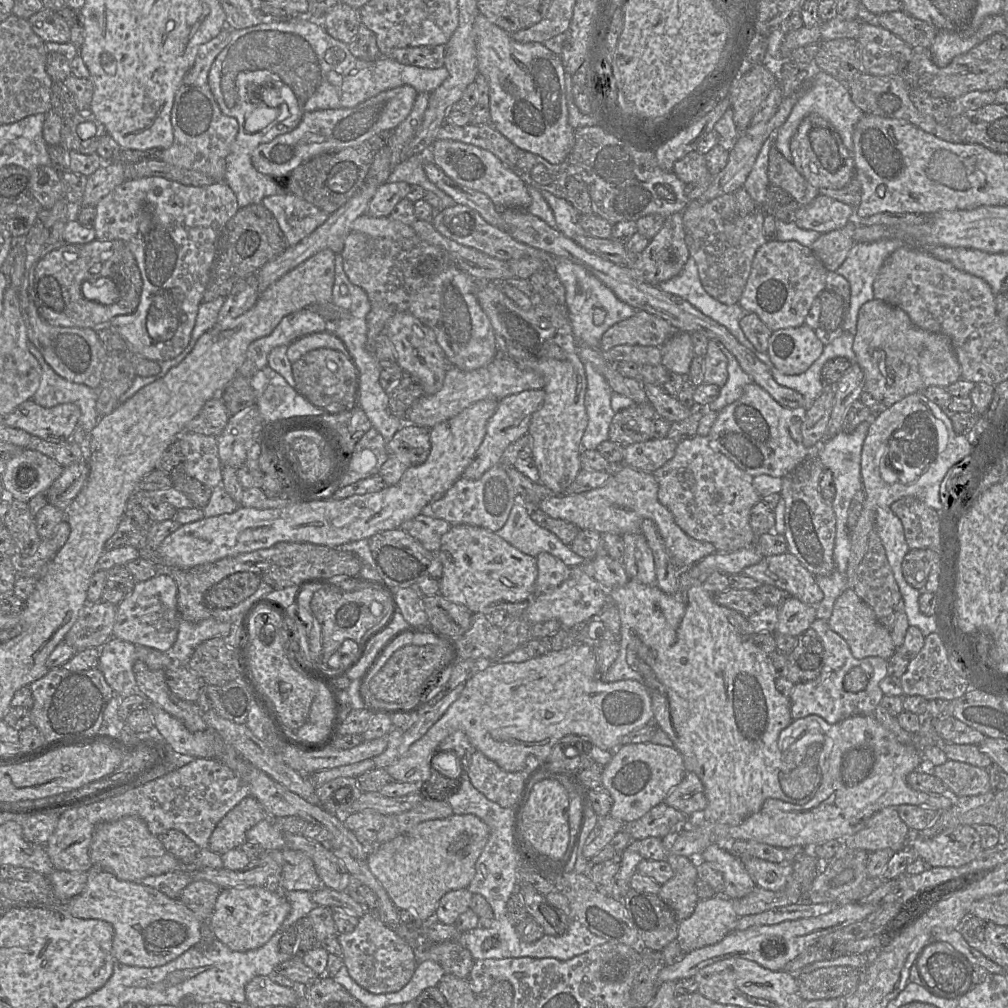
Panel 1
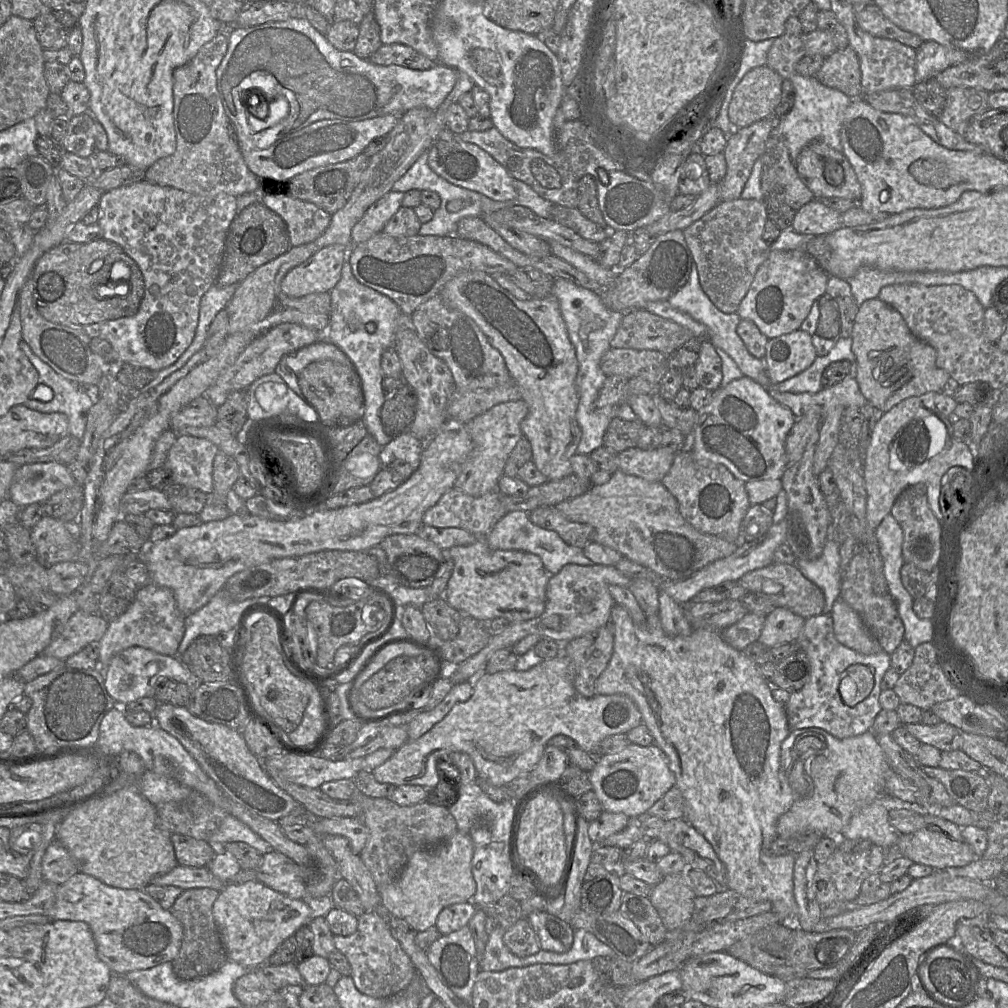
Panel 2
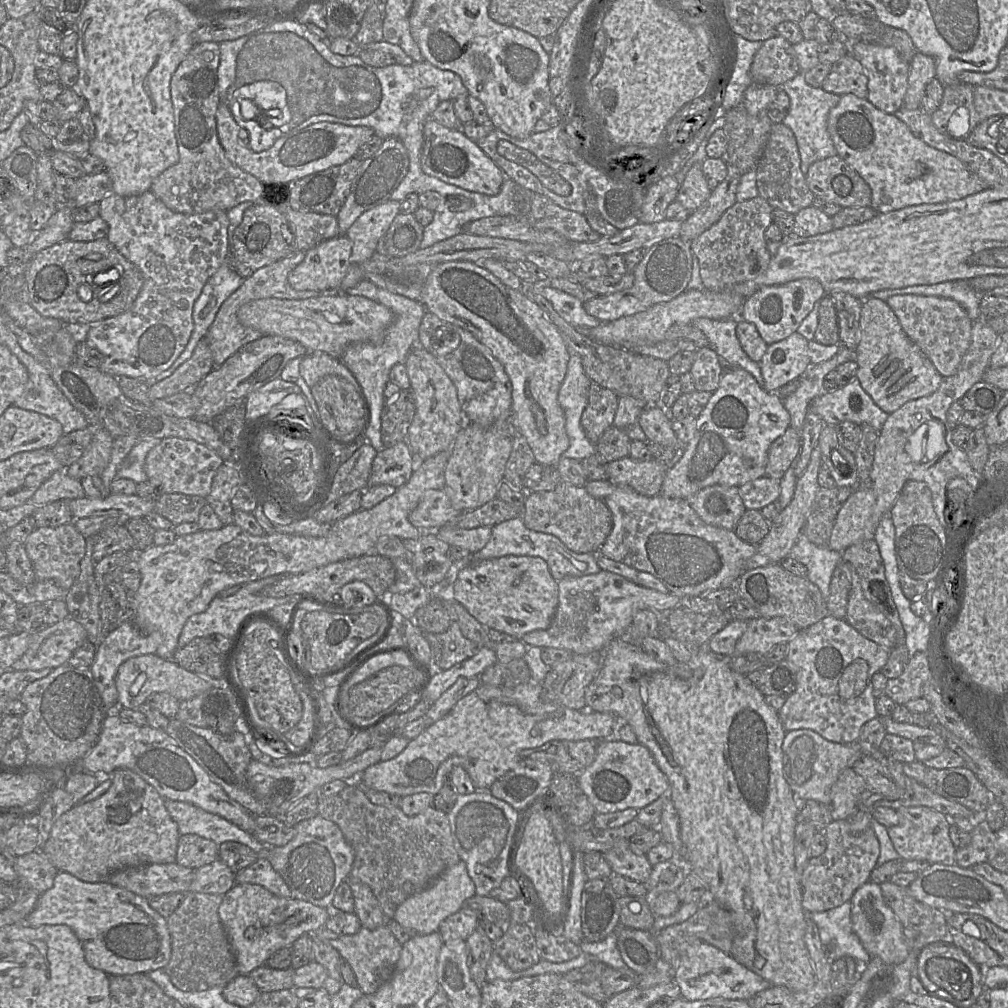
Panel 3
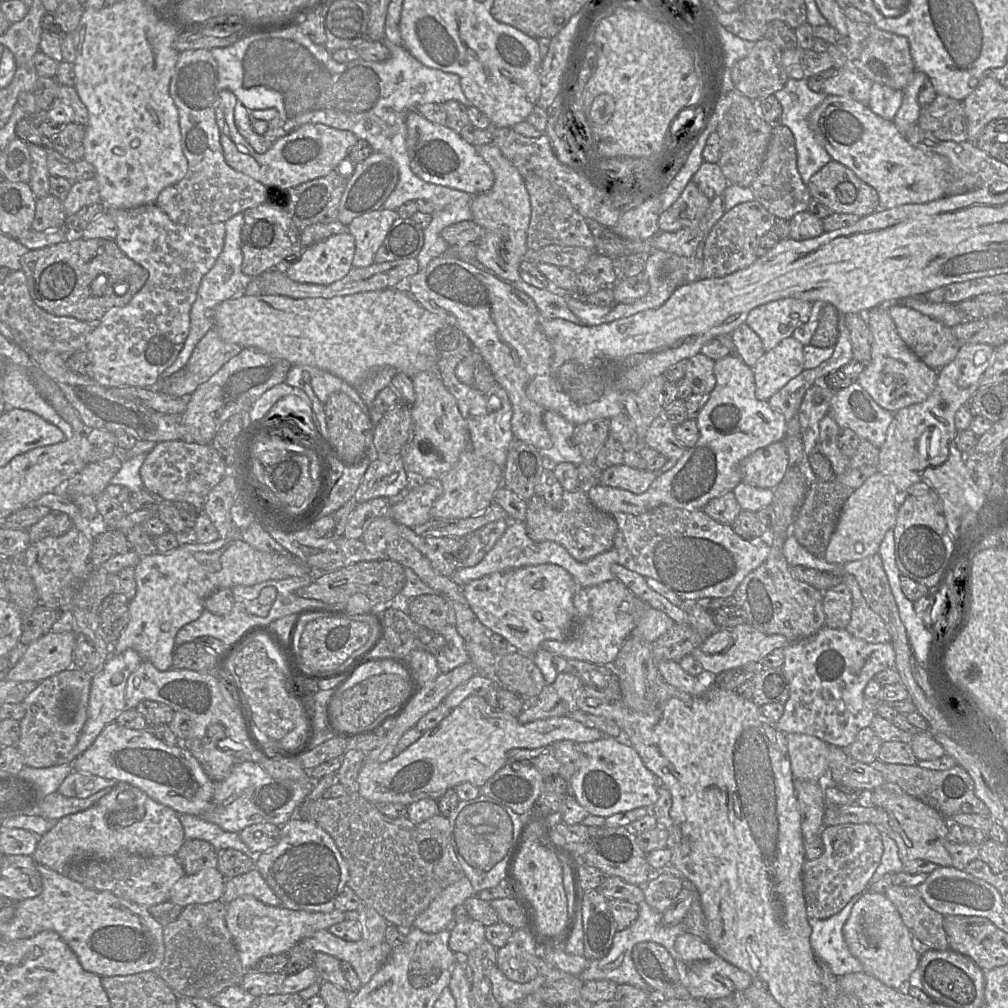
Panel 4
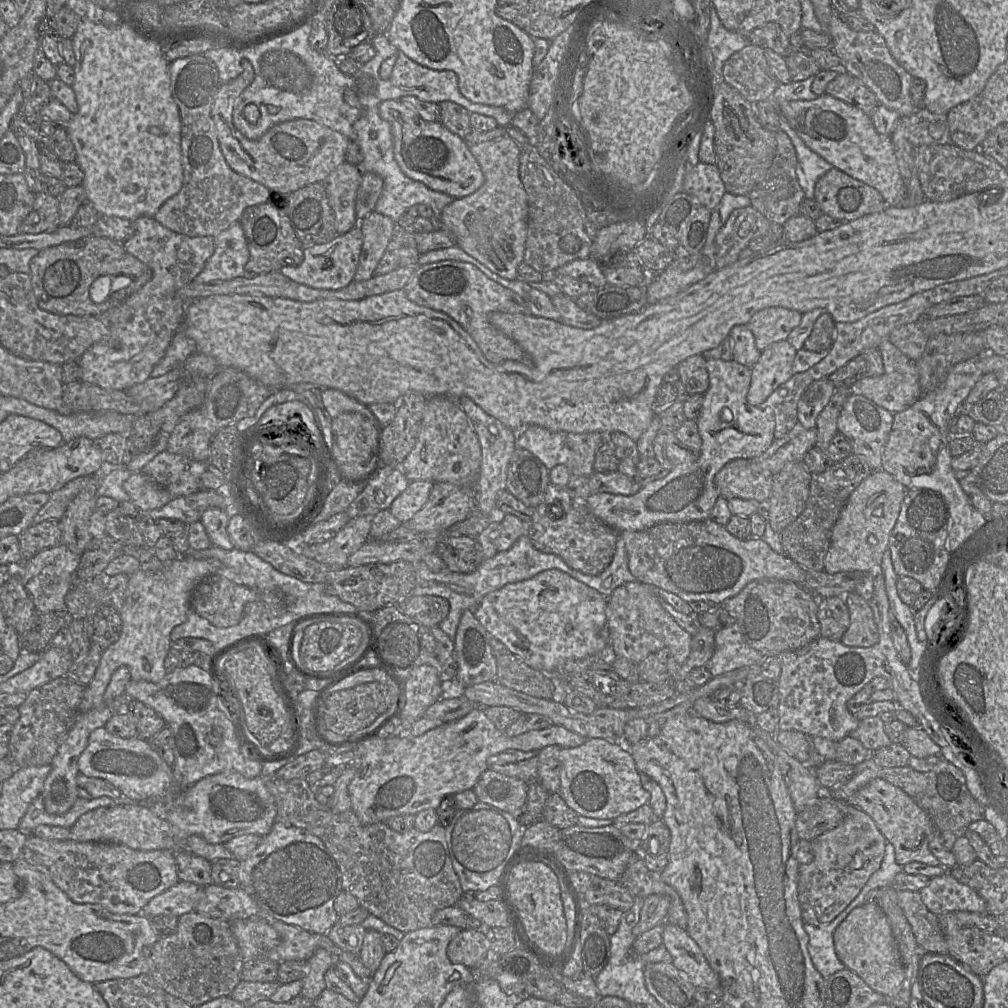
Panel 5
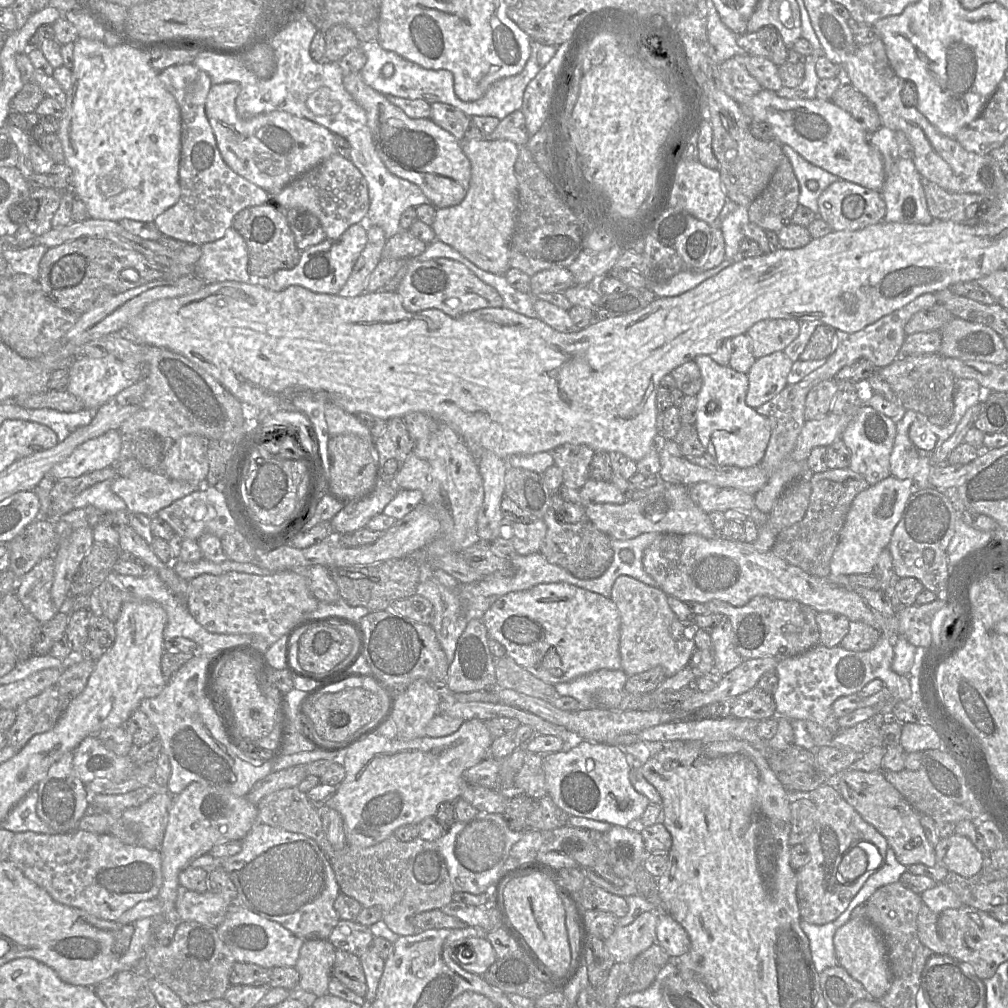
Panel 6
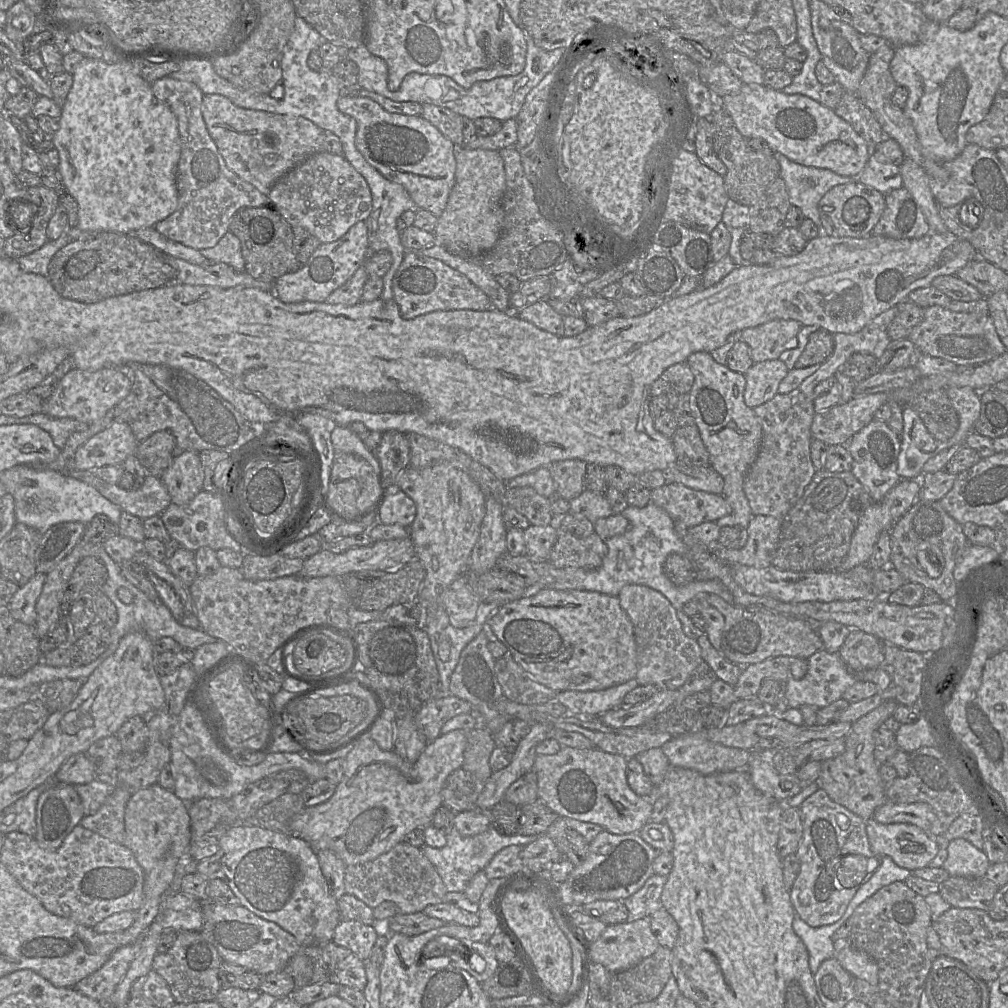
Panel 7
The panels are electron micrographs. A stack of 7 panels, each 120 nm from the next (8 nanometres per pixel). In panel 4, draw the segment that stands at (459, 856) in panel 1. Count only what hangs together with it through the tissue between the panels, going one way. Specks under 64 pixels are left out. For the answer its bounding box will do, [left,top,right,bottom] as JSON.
[413,879,474,934]

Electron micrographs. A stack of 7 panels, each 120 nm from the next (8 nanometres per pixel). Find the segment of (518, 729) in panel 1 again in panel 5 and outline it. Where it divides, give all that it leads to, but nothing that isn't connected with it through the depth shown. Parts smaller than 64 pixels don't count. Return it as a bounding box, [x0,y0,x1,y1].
[348,706,587,825]

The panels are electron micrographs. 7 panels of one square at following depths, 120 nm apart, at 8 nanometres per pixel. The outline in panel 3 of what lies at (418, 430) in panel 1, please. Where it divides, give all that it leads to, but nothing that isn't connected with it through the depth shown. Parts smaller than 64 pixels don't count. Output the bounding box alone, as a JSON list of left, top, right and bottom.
[368,441,414,488]

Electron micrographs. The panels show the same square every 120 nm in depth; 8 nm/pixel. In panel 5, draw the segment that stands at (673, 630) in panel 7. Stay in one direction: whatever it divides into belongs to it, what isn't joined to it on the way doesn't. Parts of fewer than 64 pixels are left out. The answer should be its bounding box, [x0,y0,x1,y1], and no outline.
[606,582,692,665]

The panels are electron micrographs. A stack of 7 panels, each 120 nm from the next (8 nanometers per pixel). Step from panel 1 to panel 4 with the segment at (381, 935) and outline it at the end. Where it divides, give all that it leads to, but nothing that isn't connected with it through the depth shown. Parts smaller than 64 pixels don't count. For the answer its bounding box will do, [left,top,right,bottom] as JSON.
[299,929,392,985]

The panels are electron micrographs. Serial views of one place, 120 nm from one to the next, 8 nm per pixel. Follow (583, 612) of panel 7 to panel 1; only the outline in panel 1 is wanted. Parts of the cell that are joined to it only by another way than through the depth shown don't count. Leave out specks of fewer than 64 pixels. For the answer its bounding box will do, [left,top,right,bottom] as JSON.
[439,525,538,616]

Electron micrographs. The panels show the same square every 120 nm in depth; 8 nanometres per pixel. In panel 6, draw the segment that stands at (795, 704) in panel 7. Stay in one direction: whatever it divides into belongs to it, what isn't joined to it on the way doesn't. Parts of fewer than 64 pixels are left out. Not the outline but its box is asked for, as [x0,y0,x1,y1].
[773,634,913,731]

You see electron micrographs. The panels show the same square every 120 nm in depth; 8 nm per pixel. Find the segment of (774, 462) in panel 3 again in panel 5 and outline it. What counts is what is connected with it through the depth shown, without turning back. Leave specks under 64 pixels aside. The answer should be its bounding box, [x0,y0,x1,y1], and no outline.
[714,458,773,507]

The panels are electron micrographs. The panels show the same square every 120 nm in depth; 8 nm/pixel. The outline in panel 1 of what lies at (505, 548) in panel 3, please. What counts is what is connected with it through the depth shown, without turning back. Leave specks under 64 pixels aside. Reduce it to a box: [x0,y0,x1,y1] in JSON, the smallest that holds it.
[496,501,587,567]

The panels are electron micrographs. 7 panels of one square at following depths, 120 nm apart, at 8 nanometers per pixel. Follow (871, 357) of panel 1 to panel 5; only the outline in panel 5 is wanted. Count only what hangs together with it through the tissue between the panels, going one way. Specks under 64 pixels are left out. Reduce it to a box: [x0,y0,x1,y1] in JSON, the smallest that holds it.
[852,339,922,414]

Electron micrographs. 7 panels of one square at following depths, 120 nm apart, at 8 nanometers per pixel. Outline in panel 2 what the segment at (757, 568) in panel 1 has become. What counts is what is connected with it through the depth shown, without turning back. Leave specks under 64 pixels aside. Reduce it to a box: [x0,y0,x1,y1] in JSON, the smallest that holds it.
[738,563,825,619]

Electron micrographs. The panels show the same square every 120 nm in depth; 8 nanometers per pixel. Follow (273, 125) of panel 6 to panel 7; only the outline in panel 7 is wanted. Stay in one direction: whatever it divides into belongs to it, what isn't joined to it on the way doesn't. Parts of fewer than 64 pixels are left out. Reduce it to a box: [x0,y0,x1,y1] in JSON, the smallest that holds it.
[201,94,325,196]

